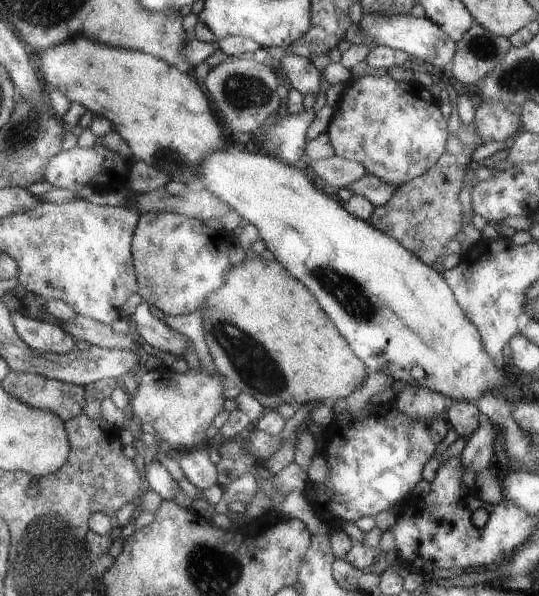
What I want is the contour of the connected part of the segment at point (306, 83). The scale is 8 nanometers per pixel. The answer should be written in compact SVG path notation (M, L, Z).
M286 52L286 56L283 56L277 64L281 66L281 70L290 84L289 88L299 91L302 96L306 94L316 96L319 91L321 71L317 70L307 57Z

